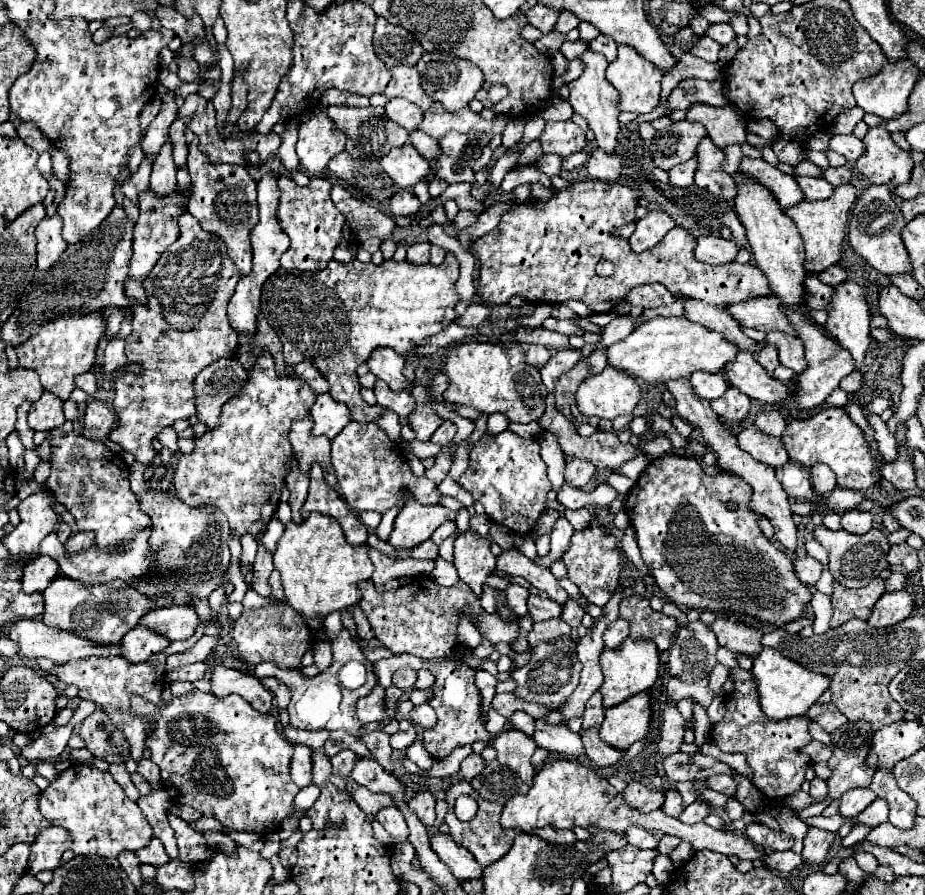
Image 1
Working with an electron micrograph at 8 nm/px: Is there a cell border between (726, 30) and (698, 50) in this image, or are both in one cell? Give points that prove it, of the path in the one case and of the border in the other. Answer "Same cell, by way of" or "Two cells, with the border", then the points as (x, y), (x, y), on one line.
Two cells, with the border (705, 35), (712, 38), (712, 40), (716, 40), (716, 42), (718, 42), (718, 44), (720, 44), (720, 46), (723, 47)

